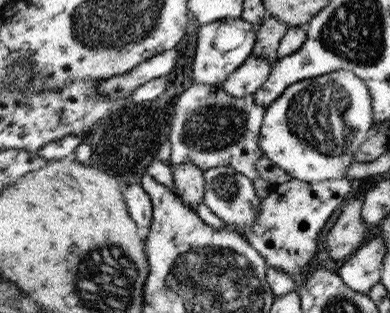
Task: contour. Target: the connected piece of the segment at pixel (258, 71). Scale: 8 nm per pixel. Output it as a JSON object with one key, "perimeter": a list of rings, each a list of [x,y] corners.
{"perimeter":[[[252,55],[222,86],[234,97],[247,97],[260,90],[272,73],[272,63],[265,57]]]}

